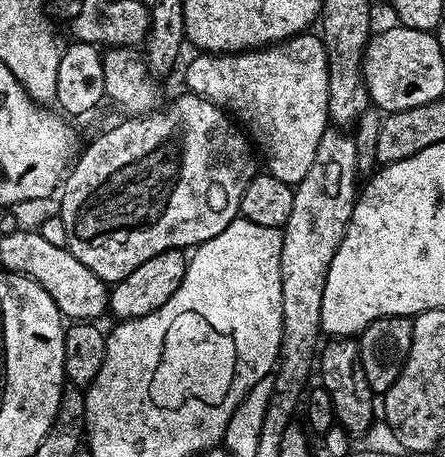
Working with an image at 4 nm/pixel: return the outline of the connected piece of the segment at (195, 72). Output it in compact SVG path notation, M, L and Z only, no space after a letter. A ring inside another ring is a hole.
M303 34L301 36L291 36L289 40L281 41L277 44L271 44L265 48L250 49L241 53L199 53L198 57L192 59L186 68L186 85L185 87L198 96L205 96L206 99L212 101L218 107L226 109L228 112L235 114L239 123L248 131L253 143L256 143L257 149L266 160L264 168L267 173L276 178L280 178L280 182L296 186L304 178L304 174L308 174L308 170L312 167L312 158L316 158L316 146L320 146L320 138L328 130L328 121L330 120L330 111L328 110L328 78L330 71L328 70L328 61L326 61L326 47L322 45L321 35Z

